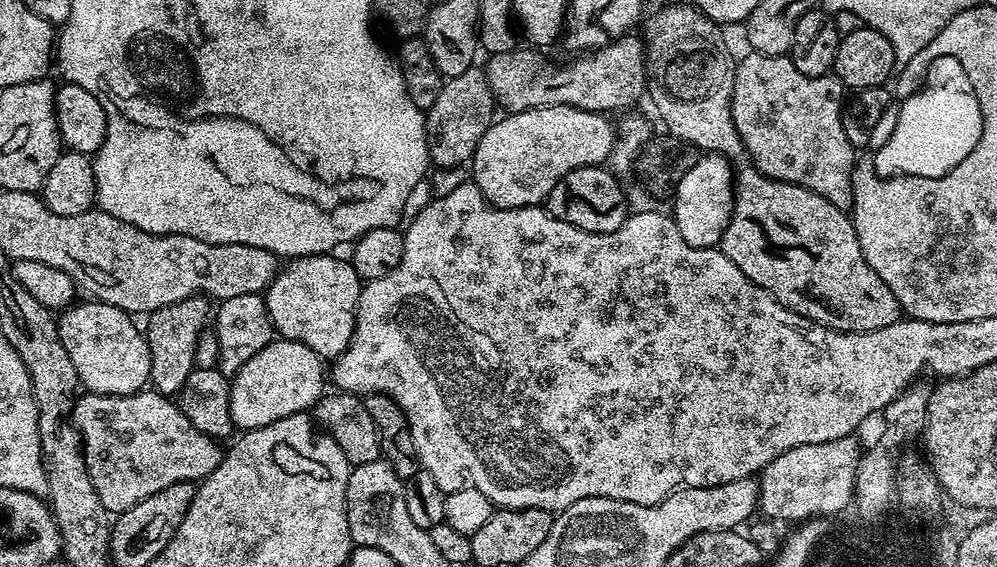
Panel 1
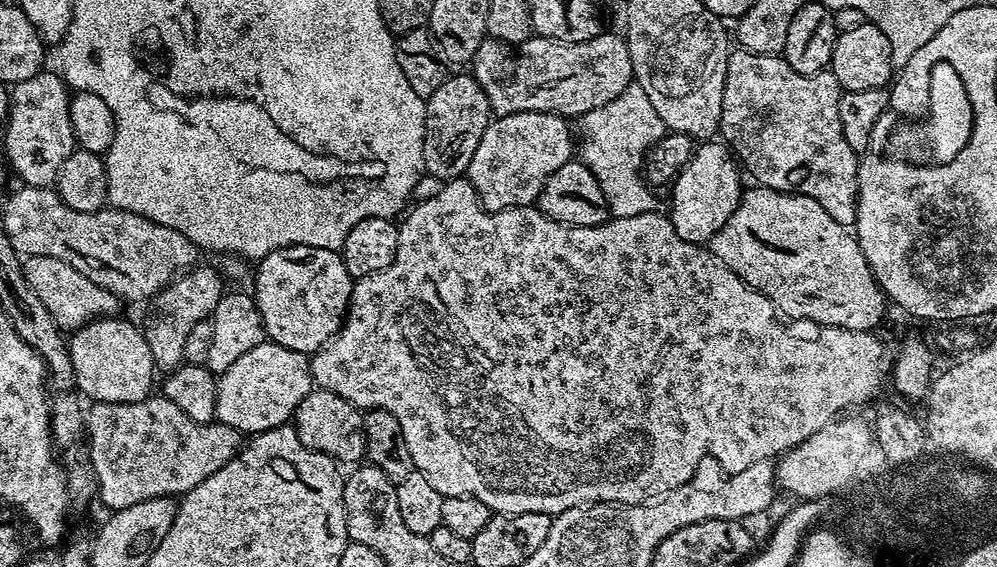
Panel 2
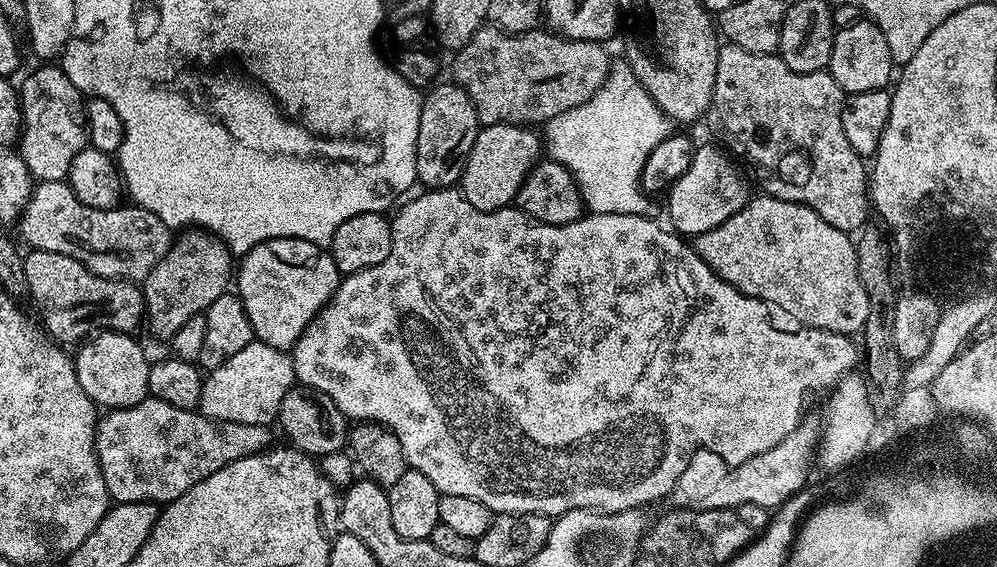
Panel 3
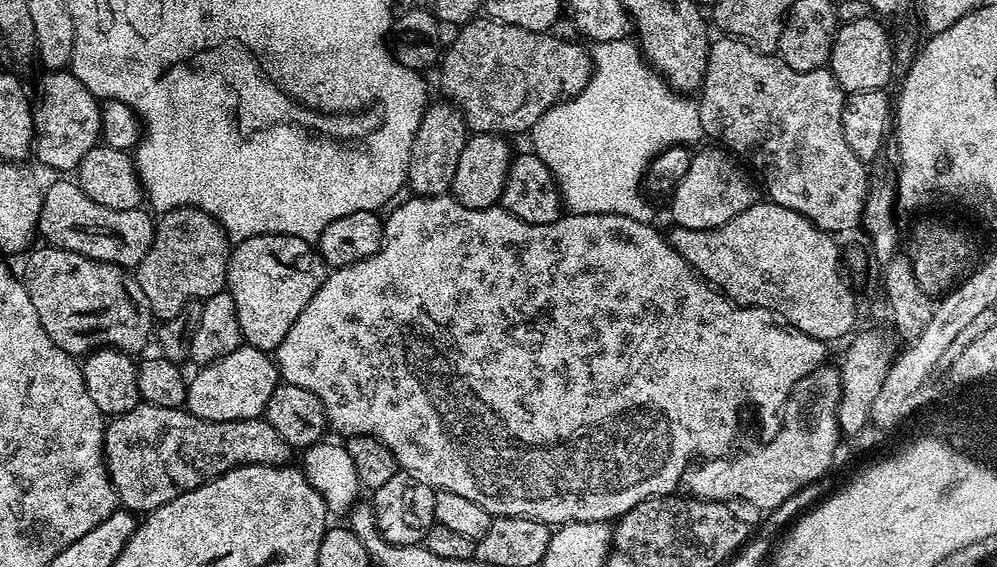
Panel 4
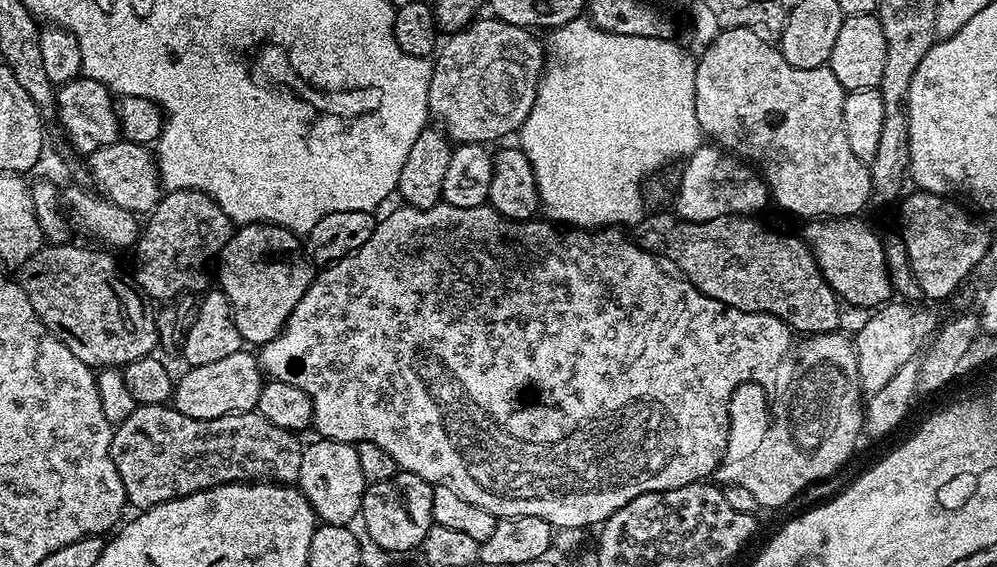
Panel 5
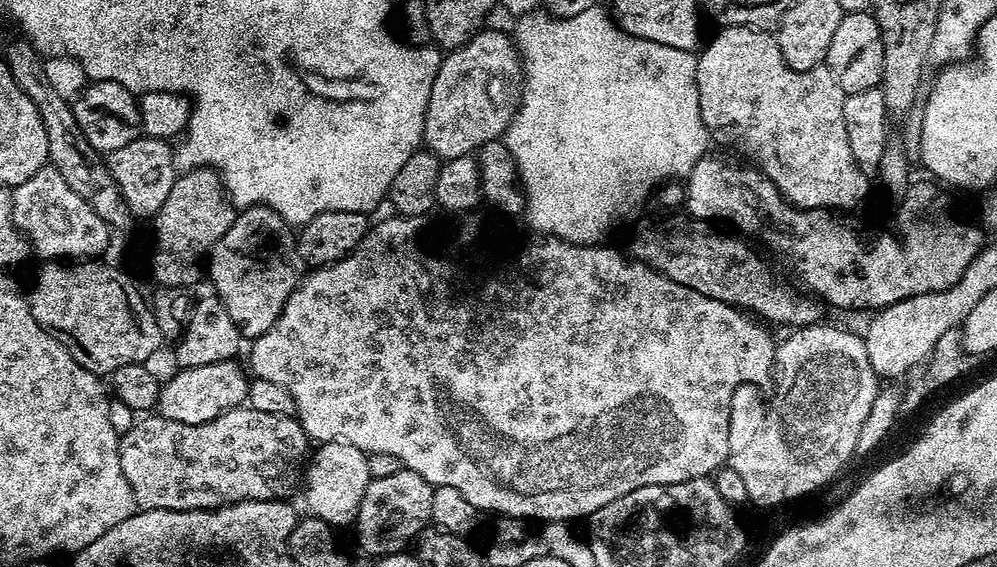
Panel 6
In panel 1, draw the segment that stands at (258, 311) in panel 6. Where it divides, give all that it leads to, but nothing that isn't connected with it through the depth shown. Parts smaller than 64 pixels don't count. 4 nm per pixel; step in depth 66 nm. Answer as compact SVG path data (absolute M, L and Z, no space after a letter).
M336 254L322 256L298 256L287 261L288 264L277 271L263 293L266 310L272 319L273 329L283 339L302 342L302 346L310 346L321 358L335 358L348 349L348 343L356 329L356 307L362 281L360 275L352 269L347 259L339 260Z

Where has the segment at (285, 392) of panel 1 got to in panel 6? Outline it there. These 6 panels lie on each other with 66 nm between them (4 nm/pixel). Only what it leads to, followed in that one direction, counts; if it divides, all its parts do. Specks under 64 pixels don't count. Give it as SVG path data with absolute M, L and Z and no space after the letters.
M232 360L214 362L208 366L180 368L160 385L159 415L187 424L201 424L218 418L218 414L228 408L241 407L247 401L250 380L246 372L245 376L243 370Z

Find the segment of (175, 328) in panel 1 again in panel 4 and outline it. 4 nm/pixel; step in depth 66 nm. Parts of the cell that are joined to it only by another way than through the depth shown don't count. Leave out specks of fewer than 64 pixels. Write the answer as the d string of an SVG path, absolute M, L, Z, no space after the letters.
M197 208L163 213L156 224L151 248L137 264L134 275L150 302L153 317L169 320L188 303L203 302L225 289L232 242L215 216Z

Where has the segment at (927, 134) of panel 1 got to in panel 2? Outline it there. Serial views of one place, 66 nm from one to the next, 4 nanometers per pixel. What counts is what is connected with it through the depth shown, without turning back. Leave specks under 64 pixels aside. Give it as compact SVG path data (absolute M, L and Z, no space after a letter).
M943 61L932 64L931 72L929 72L929 85L926 86L926 94L928 95L928 114L922 119L915 121L916 127L904 126L897 130L892 137L889 138L886 150L887 155L894 158L895 164L907 164L910 168L913 166L924 167L935 171L936 168L944 168L950 165L950 162L956 158L958 148L962 146L962 142L966 140L966 136L972 133L970 130L970 117L972 116L972 107L970 100L966 100L966 94L960 86L960 79L955 73L954 66L944 65Z

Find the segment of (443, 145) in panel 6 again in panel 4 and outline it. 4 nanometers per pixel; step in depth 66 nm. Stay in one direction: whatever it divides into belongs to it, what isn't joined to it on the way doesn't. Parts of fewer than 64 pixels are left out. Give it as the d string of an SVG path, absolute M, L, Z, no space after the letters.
M477 18L468 21L459 29L460 32L452 40L452 45L447 45L446 51L443 53L442 59L438 65L438 73L440 72L440 88L445 92L447 99L460 109L460 113L464 115L464 123L468 125L473 133L491 132L493 134L509 134L508 132L524 132L527 133L538 122L538 118L542 118L542 114L546 114L546 110L550 110L554 105L561 103L562 97L571 98L576 93L581 92L588 85L589 78L592 77L593 62L589 49L583 43L571 44L568 40L555 40L552 34L548 32L531 32L530 30L522 30L518 26L510 26L503 24L500 20L491 18Z

